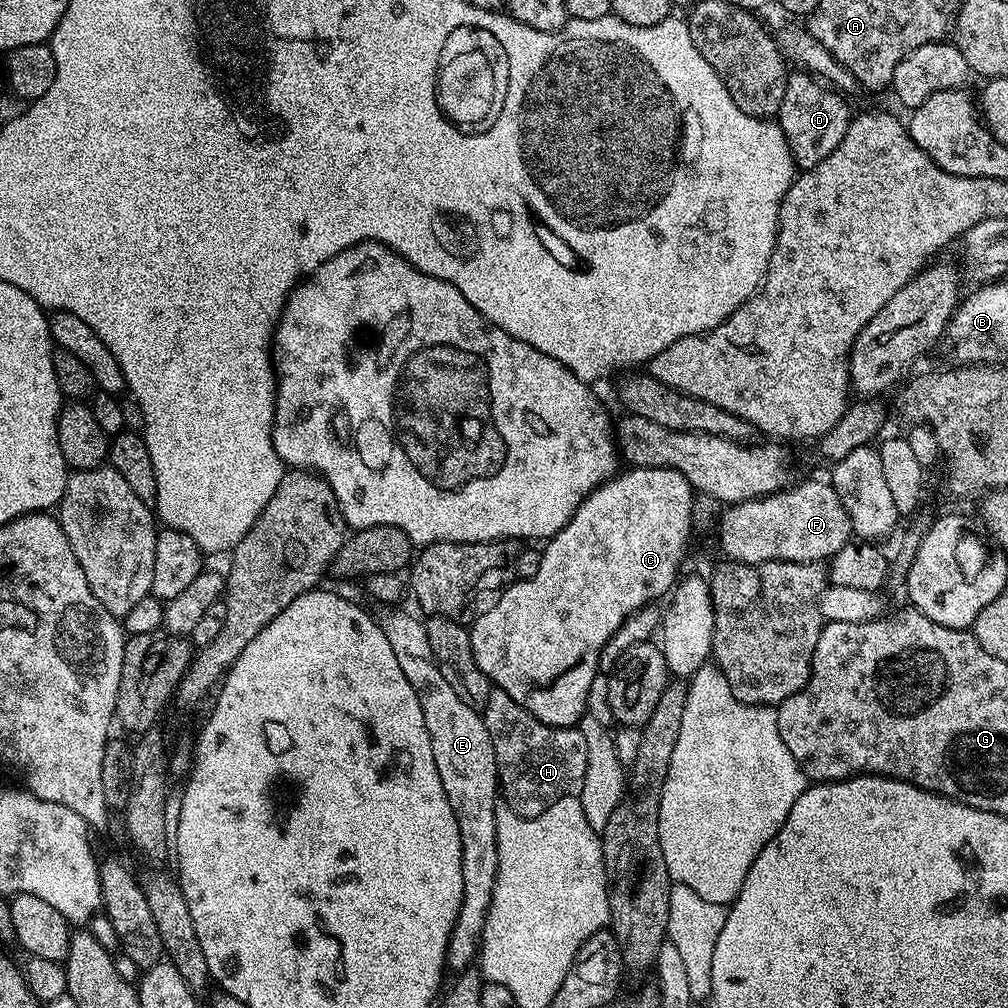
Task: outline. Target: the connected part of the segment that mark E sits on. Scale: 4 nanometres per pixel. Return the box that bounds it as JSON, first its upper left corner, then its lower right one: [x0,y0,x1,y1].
[378,606,498,974]

